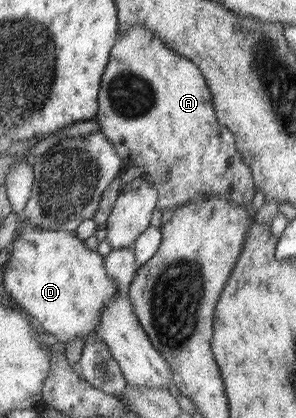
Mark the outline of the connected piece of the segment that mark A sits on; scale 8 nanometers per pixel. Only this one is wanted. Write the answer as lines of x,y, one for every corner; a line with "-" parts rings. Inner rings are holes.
141,27
132,28
113,45
99,93
99,111
94,119
99,123
98,131
108,137
125,161
147,169
146,180
153,182
160,193
161,211
176,210
193,197
207,193
244,205
253,200
255,187
251,175
237,171
243,169
243,157
241,152
237,153
233,133
217,119
202,71
190,59
169,49
157,33

